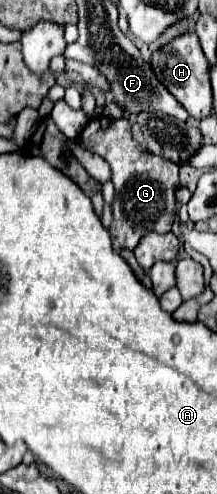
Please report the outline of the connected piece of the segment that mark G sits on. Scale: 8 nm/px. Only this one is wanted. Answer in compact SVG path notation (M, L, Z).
M96 117L92 119L80 135L80 145L110 163L114 183L114 223L110 225L110 237L114 251L120 249L134 249L138 241L156 231L168 233L174 223L174 209L176 209L176 189L178 189L178 165L166 161L158 155L152 155L142 149L142 145L132 139L130 135L132 123L126 119L110 119L110 117Z

